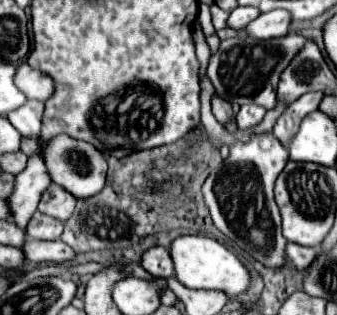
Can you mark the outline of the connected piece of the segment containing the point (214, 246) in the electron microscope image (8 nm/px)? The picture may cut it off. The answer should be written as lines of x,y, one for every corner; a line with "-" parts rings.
201,234
179,236
171,244
169,252
171,252
173,264
175,264
177,280
181,284
185,284
187,288
193,288
193,290
219,290
227,298
235,298
243,292
247,292
249,286
251,286
251,274
241,264
241,260
233,252
229,252
223,244
219,244
217,240
213,240
209,236
201,236

